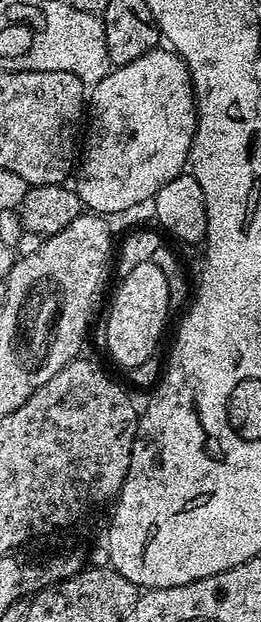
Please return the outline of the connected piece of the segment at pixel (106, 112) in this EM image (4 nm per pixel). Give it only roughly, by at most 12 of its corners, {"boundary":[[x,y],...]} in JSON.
{"boundary":[[157,47],[90,89],[74,177],[96,215],[185,172],[196,99]]}

